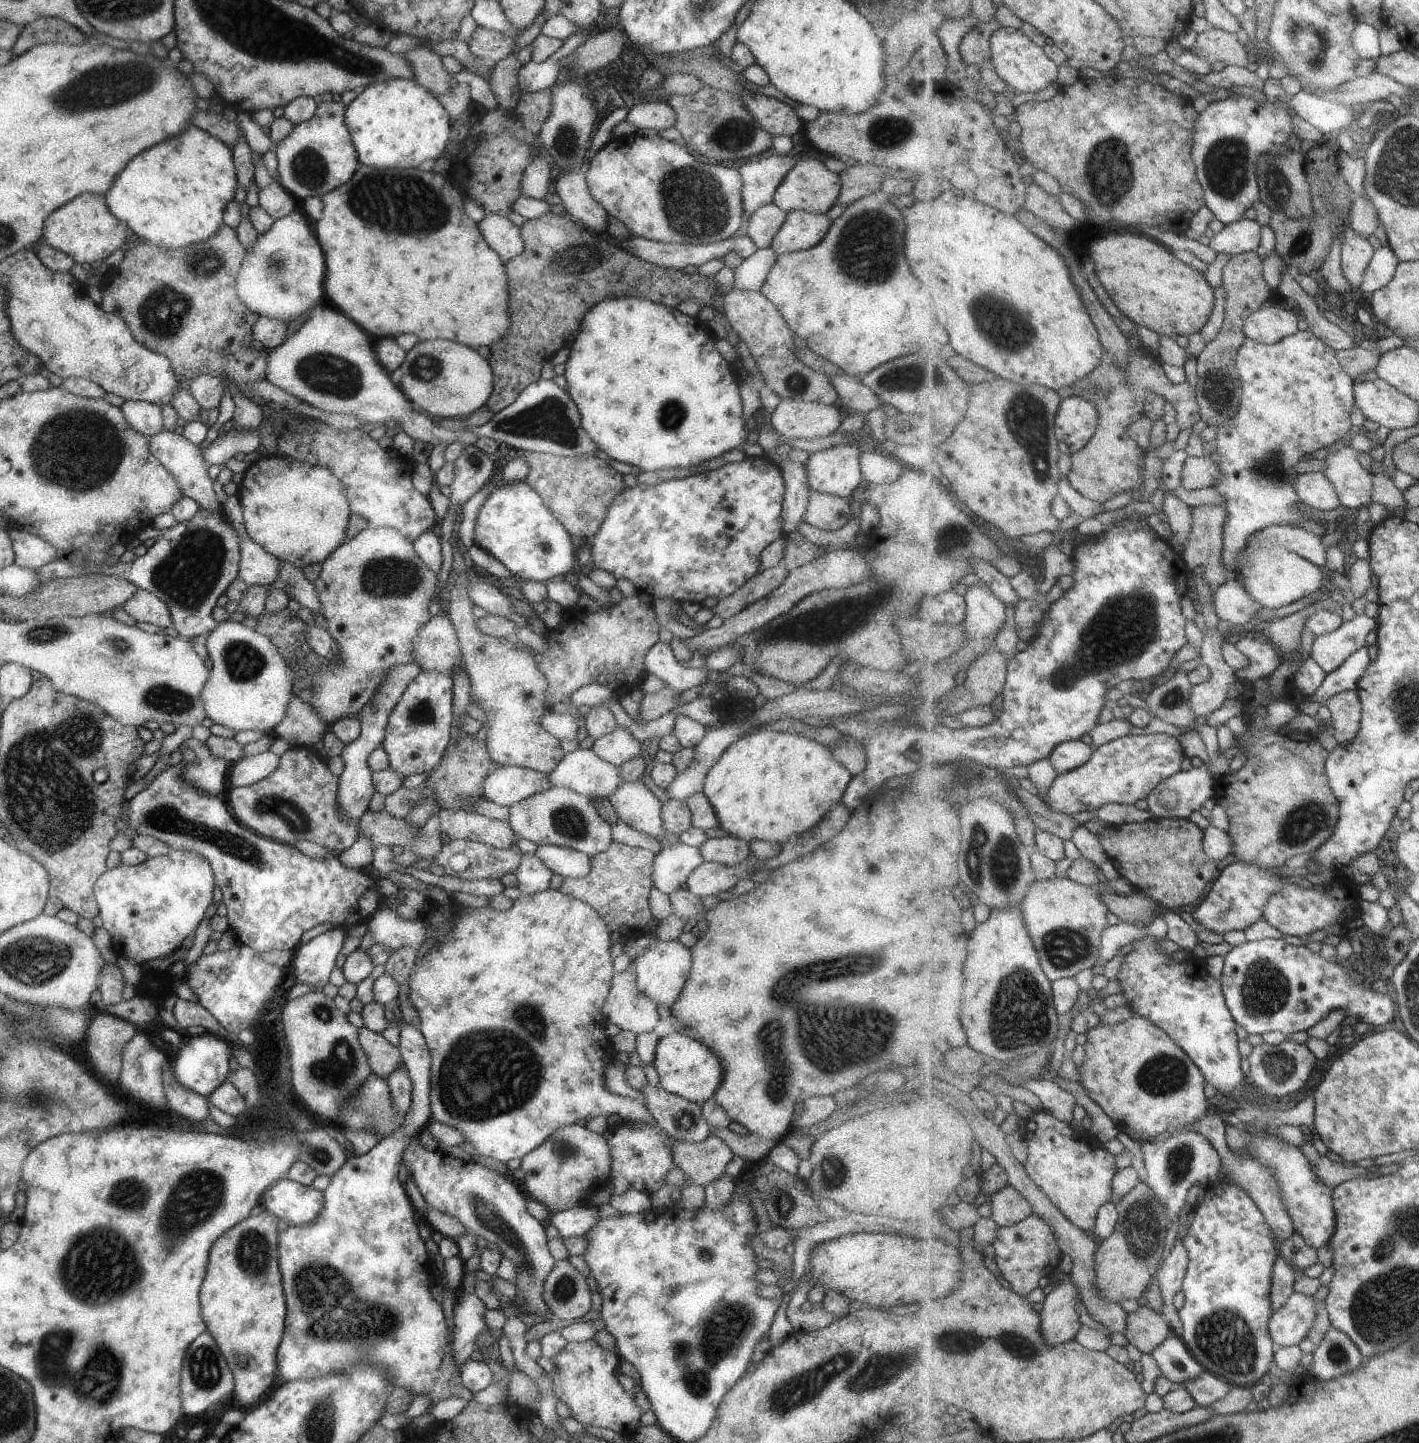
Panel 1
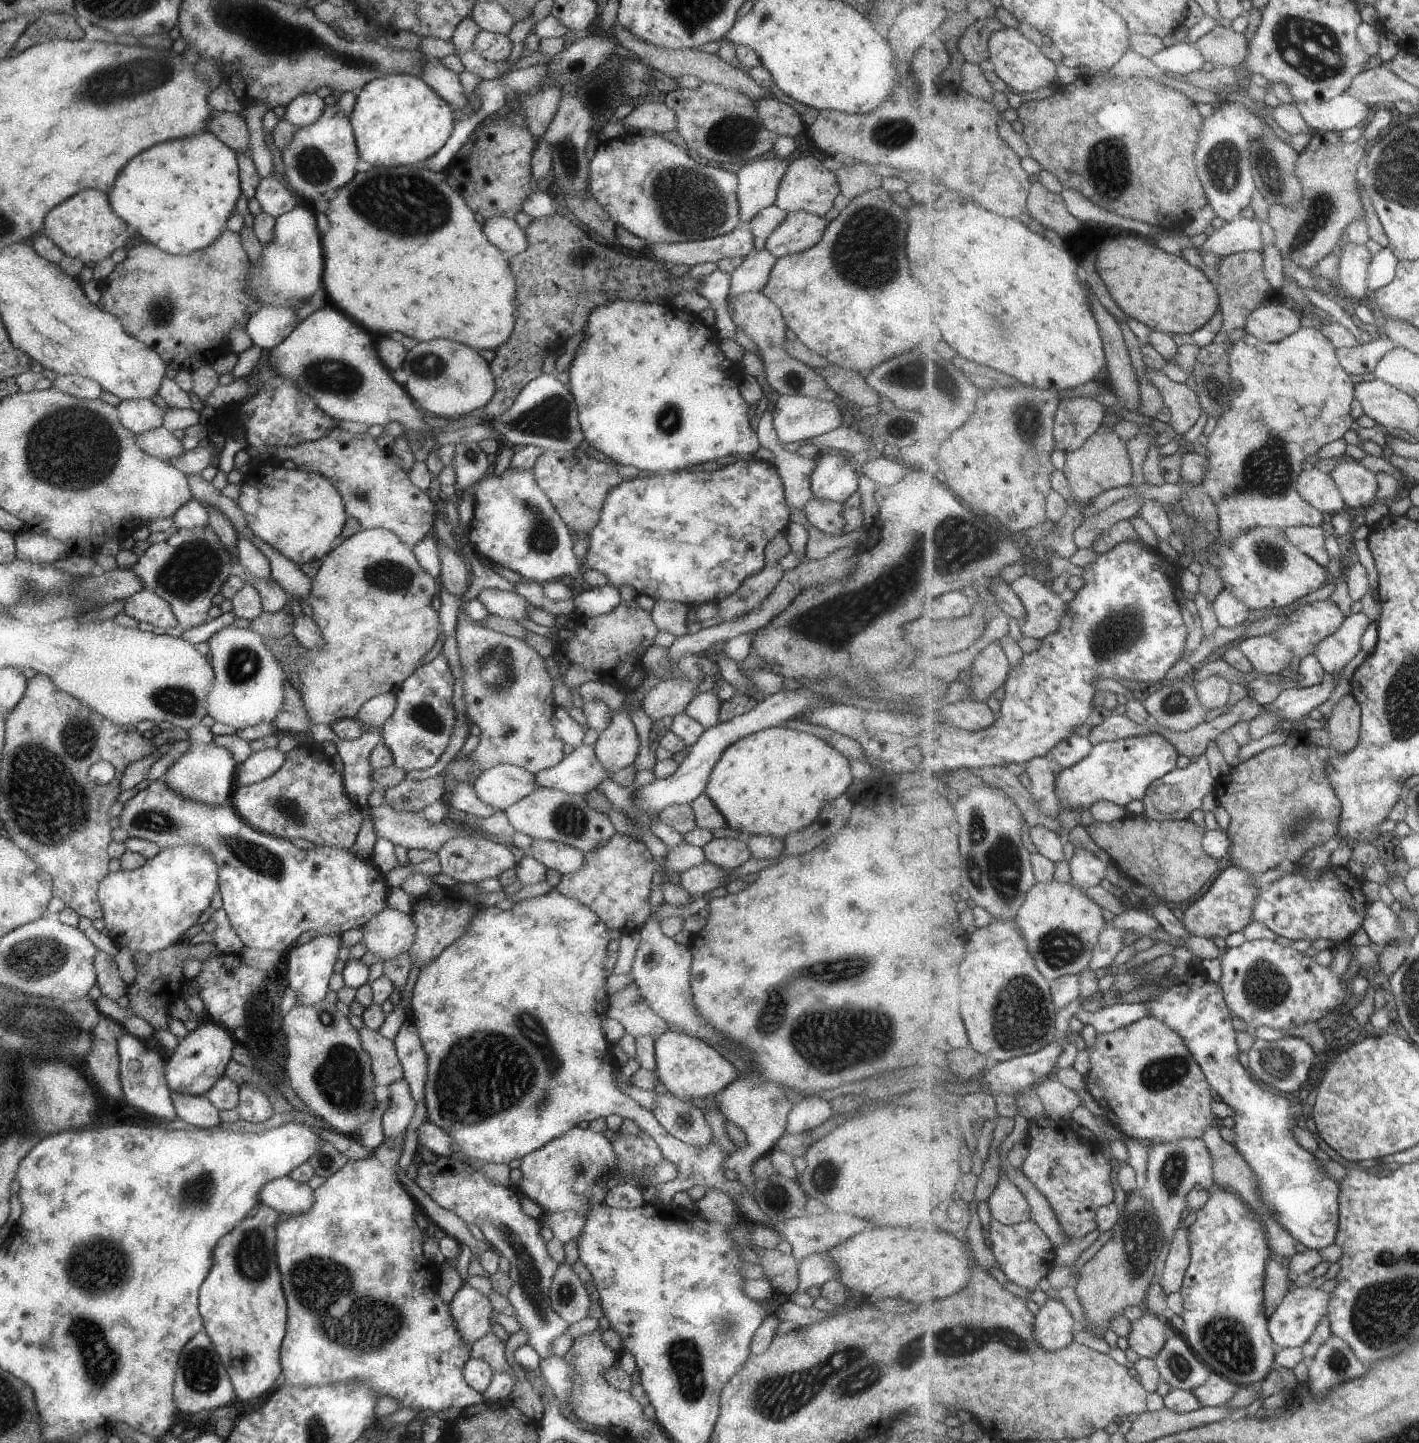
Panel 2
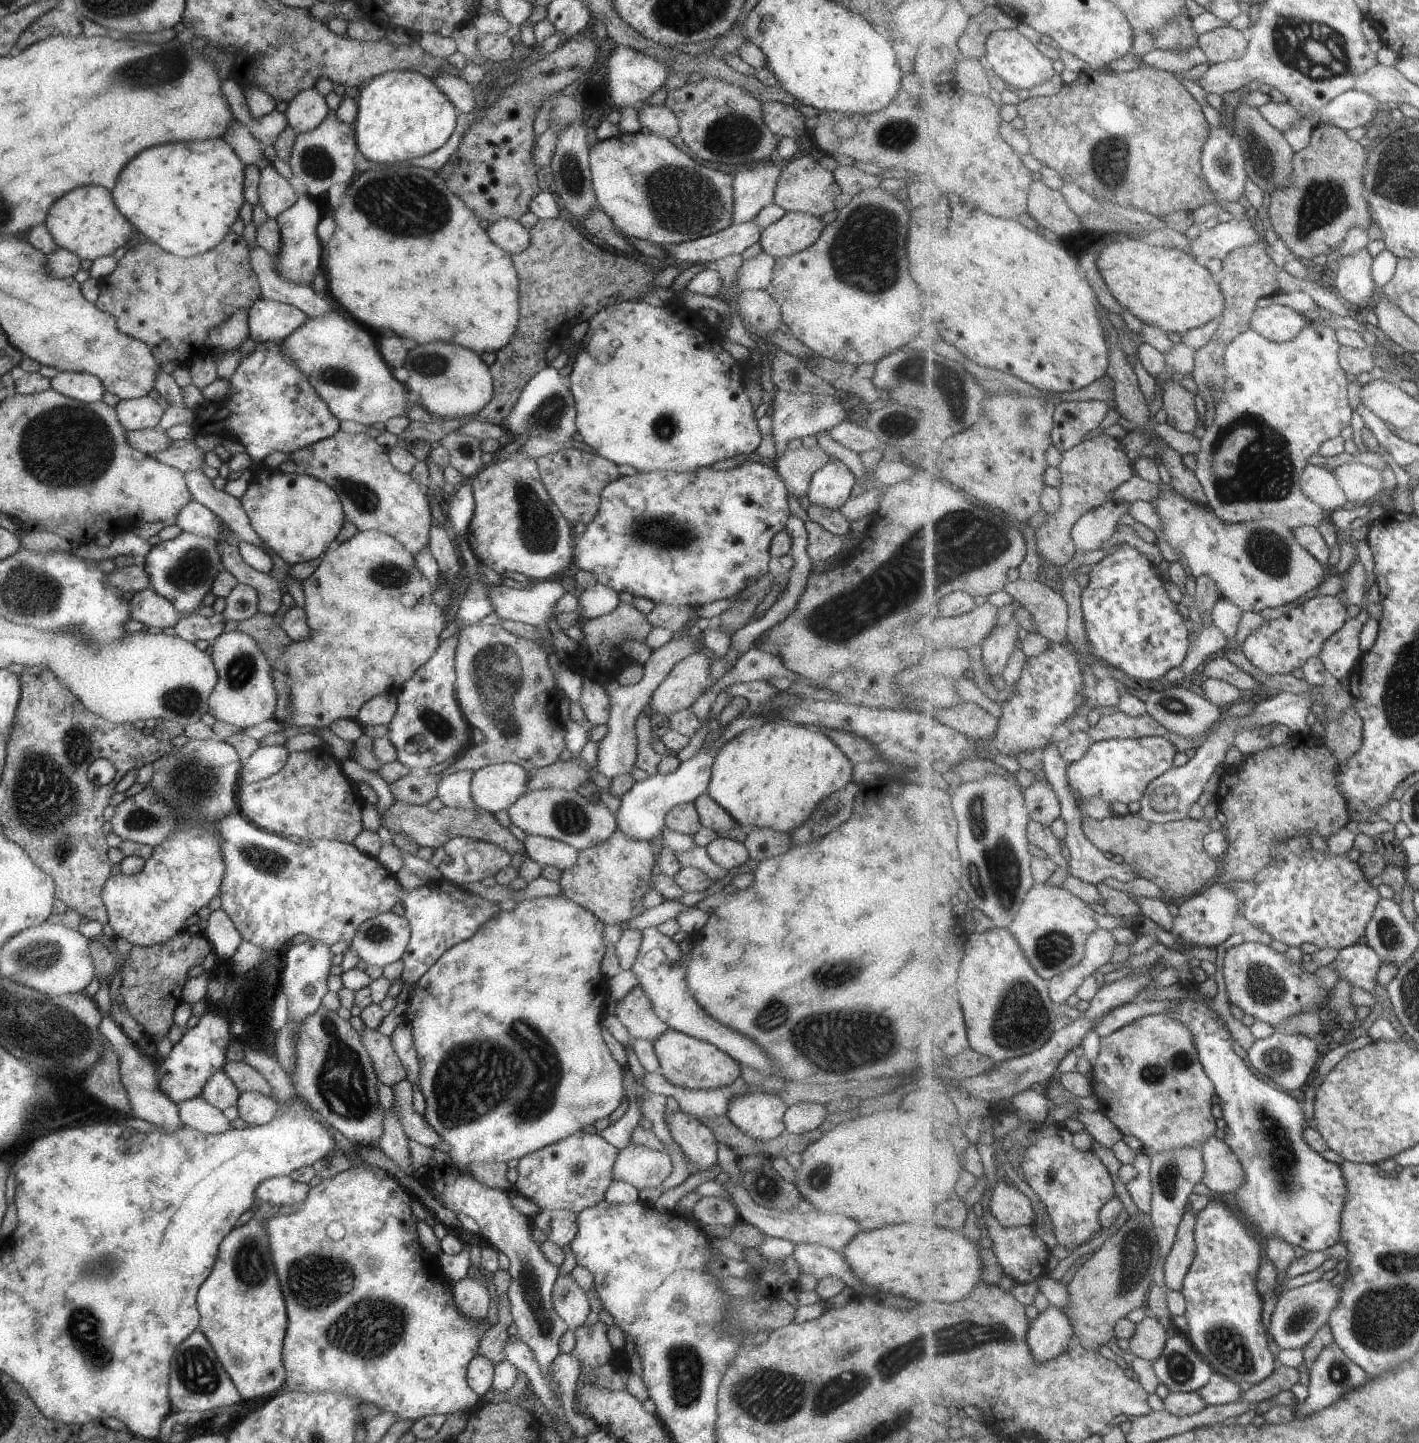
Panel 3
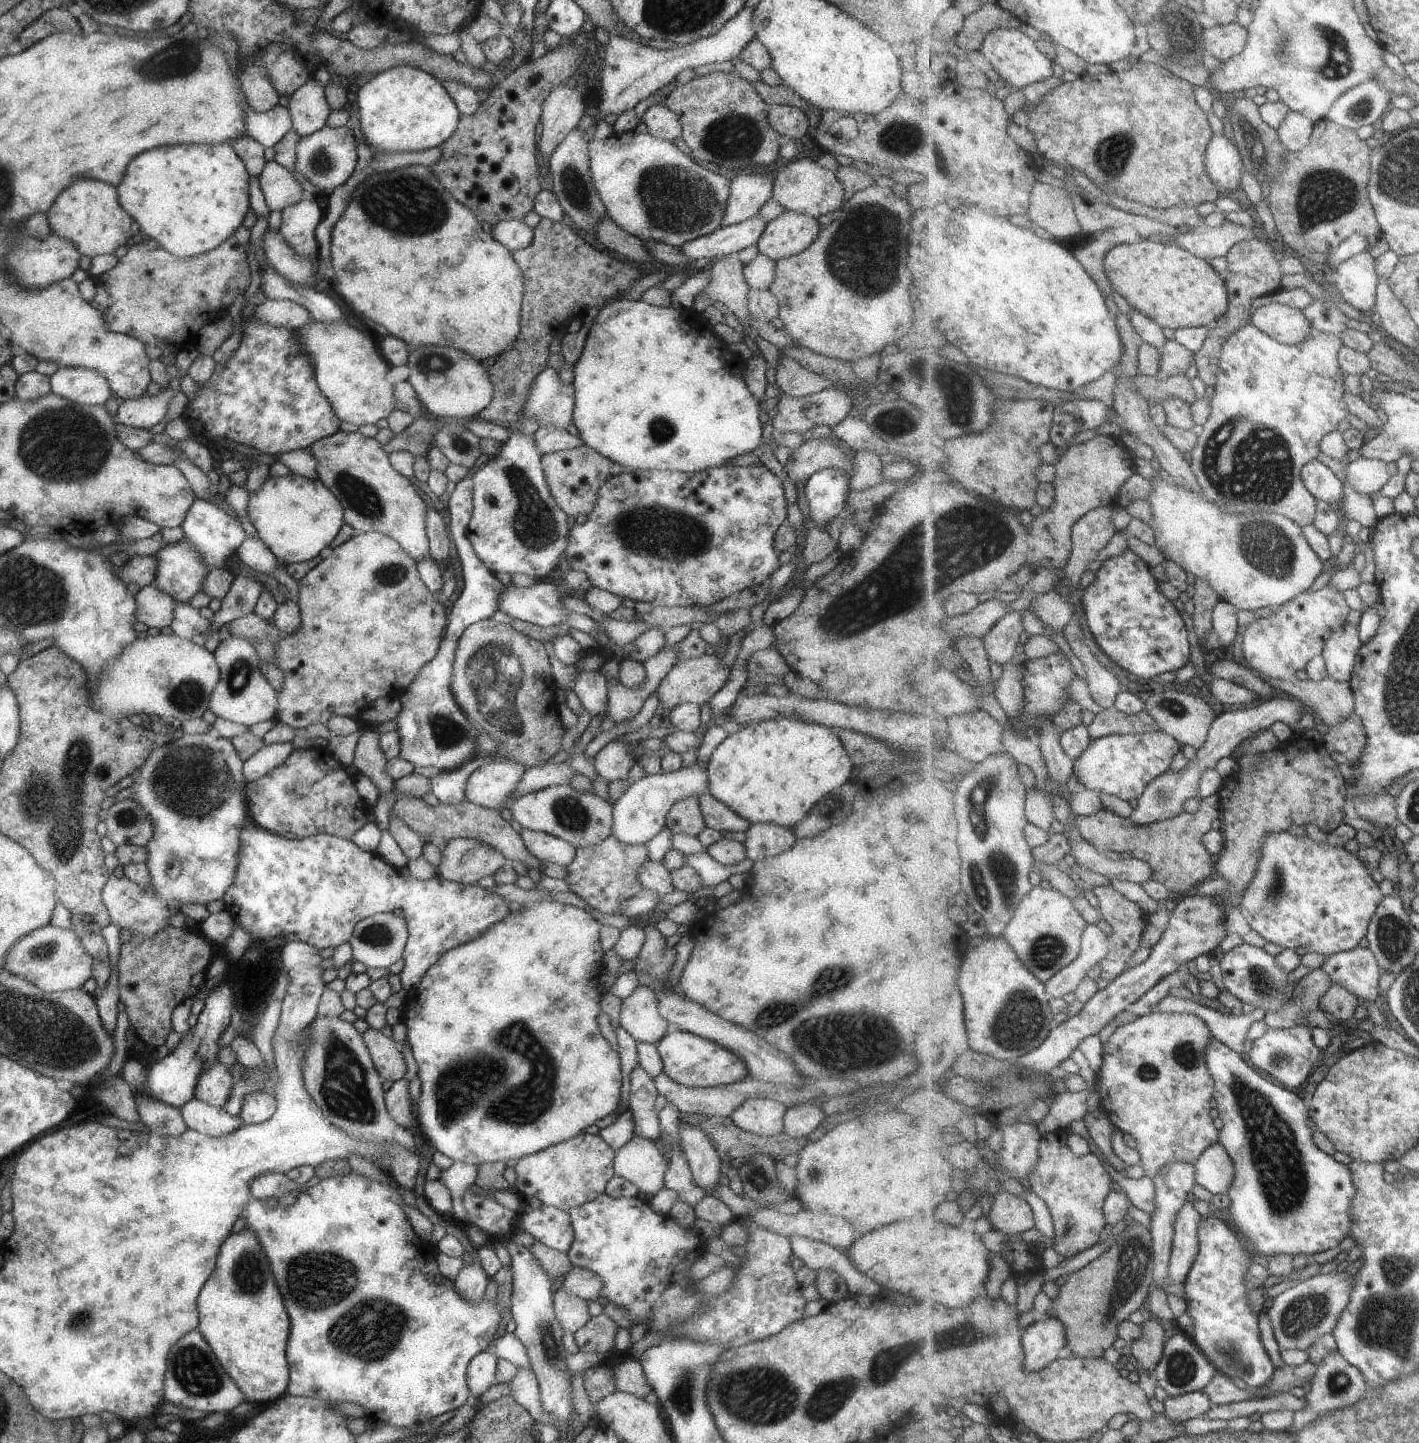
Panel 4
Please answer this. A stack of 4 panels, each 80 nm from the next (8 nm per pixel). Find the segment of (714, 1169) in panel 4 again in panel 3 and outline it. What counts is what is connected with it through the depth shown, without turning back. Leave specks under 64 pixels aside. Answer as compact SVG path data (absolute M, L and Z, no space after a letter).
M677 1109L663 1118L675 1144L683 1152L686 1162L692 1165L693 1173L711 1168L716 1163L717 1142L697 1117Z

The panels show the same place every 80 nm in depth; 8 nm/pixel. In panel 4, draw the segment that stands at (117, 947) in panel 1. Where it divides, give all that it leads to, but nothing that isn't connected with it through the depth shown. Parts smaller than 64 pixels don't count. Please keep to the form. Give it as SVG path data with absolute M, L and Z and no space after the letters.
M212 733L183 735L177 740L155 748L133 772L130 796L146 809L154 825L154 834L148 844L144 866L148 871L146 885L141 887L127 877L116 878L111 873L103 884L101 901L107 910L110 924L126 930L133 937L151 939L169 927L170 918L180 912L182 905L208 903L220 900L231 885L238 862L238 833L250 822L244 798L245 780L242 762L230 739Z

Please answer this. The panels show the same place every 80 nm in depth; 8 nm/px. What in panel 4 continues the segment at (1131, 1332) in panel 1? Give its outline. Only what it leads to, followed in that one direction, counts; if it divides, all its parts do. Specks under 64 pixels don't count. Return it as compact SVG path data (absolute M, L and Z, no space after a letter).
M1147 1317L1141 1324L1143 1336L1131 1342L1131 1355L1139 1362L1139 1366L1147 1372L1155 1371L1164 1356L1165 1330L1154 1317Z

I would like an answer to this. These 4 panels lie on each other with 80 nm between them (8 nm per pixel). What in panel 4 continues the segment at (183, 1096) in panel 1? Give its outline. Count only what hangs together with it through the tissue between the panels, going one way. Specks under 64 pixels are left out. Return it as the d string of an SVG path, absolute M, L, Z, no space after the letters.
M192 1097L180 1107L180 1114L188 1130L209 1137L219 1137L241 1128L239 1116L232 1116Z

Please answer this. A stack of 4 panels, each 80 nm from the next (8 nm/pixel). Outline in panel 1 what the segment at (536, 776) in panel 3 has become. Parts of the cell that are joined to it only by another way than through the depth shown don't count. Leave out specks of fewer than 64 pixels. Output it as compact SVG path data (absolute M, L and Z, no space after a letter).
M580 747L565 753L547 780L551 787L567 788L588 799L606 798L621 783L618 768Z

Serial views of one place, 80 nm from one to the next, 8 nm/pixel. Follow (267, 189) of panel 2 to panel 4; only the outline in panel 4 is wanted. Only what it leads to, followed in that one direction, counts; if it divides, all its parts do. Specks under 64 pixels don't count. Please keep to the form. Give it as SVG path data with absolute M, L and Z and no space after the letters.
M274 161L264 165L257 178L269 212L281 211L305 197L300 184L293 180L292 175L293 172L287 171Z

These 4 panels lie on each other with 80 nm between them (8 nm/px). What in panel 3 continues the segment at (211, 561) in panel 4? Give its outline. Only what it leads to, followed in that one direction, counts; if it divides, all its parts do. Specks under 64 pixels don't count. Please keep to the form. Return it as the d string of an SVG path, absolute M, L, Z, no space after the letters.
M191 501L181 508L177 514L175 525L183 532L215 540L215 546L221 542L223 532L225 532L225 524L203 504L196 501Z

